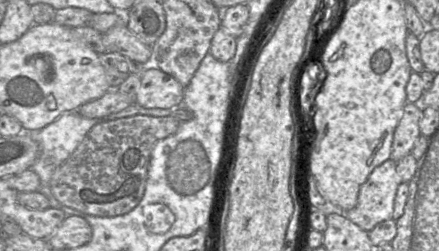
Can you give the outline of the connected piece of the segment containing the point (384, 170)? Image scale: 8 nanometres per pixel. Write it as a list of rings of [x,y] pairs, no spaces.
[[[384,161],[369,174],[361,185],[354,208],[344,212],[344,216],[370,232],[377,224],[392,219],[396,192],[401,179],[397,172],[397,162]]]

